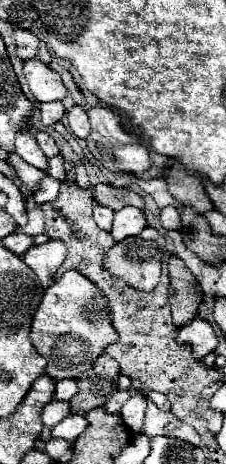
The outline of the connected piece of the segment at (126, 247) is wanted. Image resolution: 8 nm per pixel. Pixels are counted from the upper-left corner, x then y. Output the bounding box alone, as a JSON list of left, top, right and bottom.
[102,226,166,292]

